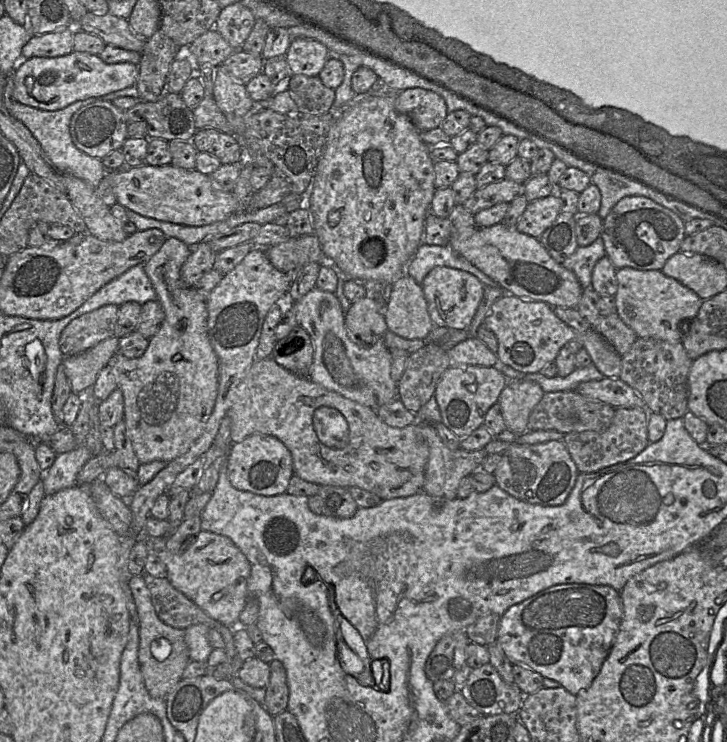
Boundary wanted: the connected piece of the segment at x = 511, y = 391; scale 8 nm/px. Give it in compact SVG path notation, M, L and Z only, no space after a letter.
M508 379L498 399L506 428L516 436L527 431L529 416L544 393L535 381Z

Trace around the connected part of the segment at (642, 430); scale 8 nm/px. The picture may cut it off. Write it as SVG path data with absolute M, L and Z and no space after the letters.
M615 408L610 426L604 432L583 431L564 435L564 443L580 473L592 473L627 461L641 453L648 440L649 413L643 408Z

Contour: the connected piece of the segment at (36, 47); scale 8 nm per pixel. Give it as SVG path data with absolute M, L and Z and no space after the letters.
M74 27L41 35L31 35L24 44L21 56L32 57L59 57L71 53L73 50Z

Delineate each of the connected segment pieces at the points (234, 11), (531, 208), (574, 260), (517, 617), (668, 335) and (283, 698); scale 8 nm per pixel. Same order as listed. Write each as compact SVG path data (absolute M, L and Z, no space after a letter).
M236 2L221 9L213 29L234 50L239 50L248 38L254 24L255 18L252 12L240 2Z
M556 192L528 203L520 216L516 229L534 238L539 238L561 213L561 200Z
M599 236L588 246L578 246L563 263L577 277L583 290L592 286L592 271L599 259L606 256L602 238Z
M558 584L509 607L501 616L497 643L513 664L523 665L560 683L576 696L598 675L615 641L623 617L620 592L607 585Z
M629 267L617 269L617 292L615 294L617 314L623 322L643 339L659 339L668 343L682 343L681 323L691 322L697 315L702 300L694 291L677 280L667 277L661 270L637 270Z
M274 659L270 665L270 679L266 686L264 708L273 717L285 711L289 701L287 674L283 664Z

